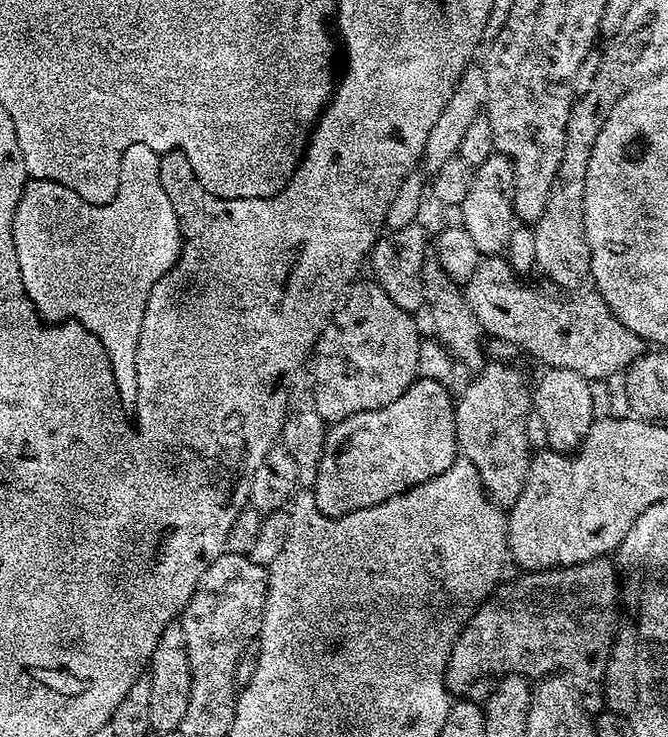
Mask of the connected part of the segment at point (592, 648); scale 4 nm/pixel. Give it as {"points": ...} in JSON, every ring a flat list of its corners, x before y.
{"points":[[601,558,582,562,574,566,565,568,547,568,545,572,524,572,517,580,501,583,496,591,484,601,484,604,466,622,466,626,460,631,460,636,454,642,452,653,448,659,448,665,444,671,444,684,448,687,449,693,466,694,474,682,483,676,502,677,502,676,526,676,529,681,536,682,546,676,563,674,572,681,576,691,580,693,580,701,589,716,595,718,605,711,606,697,604,695,604,675,608,672,608,659,612,656,612,646,616,643,618,629,621,627,620,610,622,614,622,576,618,571,617,565,611,559]]}

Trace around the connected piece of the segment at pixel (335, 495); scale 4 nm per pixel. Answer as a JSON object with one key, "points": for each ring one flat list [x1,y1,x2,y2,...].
{"points":[[417,378,405,390,402,398,390,402,390,406,366,410,331,425,314,485,318,510,327,516,345,516,354,510,362,510,366,506,401,496,414,486,430,482,438,478,438,474,450,470,450,466,458,459,456,405,454,396,444,388,447,387,441,381]]}

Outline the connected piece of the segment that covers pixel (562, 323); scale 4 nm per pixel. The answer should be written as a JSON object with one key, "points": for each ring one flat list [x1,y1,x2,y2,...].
{"points":[[503,255,499,256,486,256,478,262,478,270,474,272,473,277,469,278,462,287,464,289,464,297,466,302,470,302,470,310,474,310,474,315,478,317,478,322,482,326,482,330,489,337,492,336,496,342,500,344,515,344,518,346,521,353,529,352,536,360,541,360,541,365,549,368,561,368,562,370,578,370,587,380,599,382,599,380,608,380,611,376,619,377,621,373,627,370,628,367,634,363,640,356,643,356,646,351,645,341,640,339,638,334,634,334,634,330,630,330,617,318,614,310,601,298,599,292,589,290,585,296,576,296,573,300,555,300,552,296,547,296,544,292,539,292,536,288,531,288,527,284,523,275,517,274,514,269,508,265,507,259]]}

